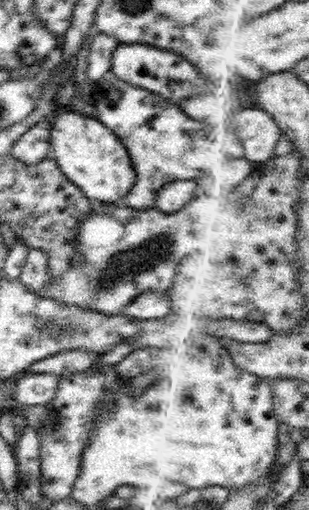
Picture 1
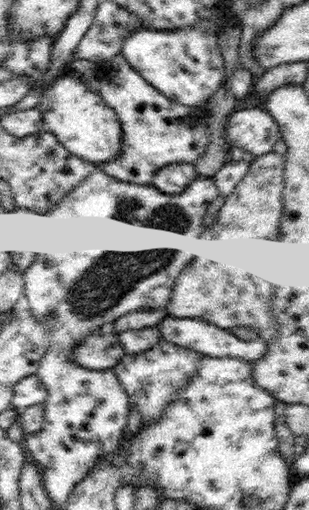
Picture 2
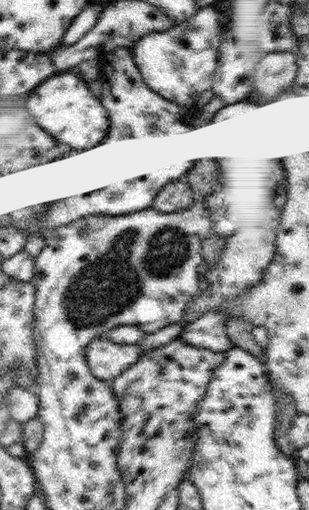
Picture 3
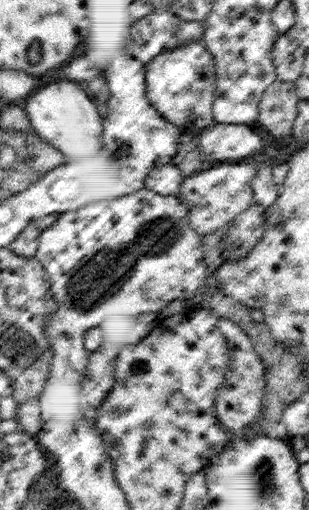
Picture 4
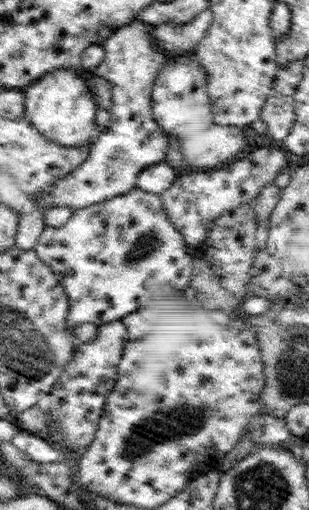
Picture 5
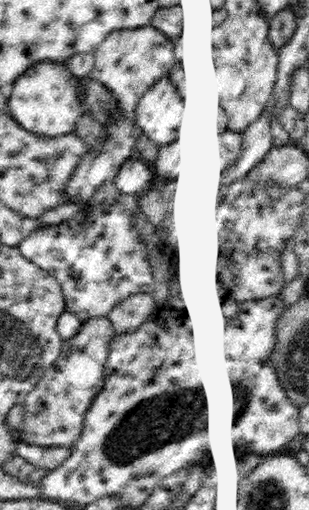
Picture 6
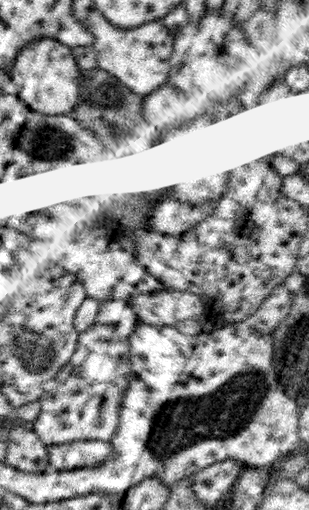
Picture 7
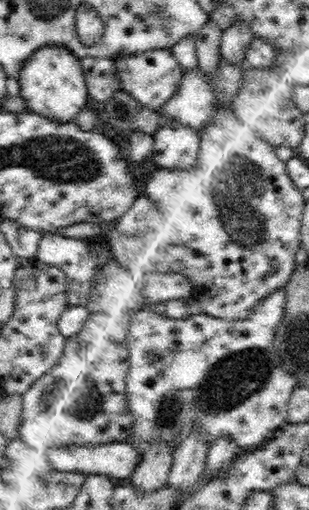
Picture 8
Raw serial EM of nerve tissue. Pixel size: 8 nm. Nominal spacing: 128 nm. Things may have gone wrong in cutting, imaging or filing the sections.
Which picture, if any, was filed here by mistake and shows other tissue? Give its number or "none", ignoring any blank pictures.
none

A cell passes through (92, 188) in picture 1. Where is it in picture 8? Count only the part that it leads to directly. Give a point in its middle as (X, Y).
(52, 84)

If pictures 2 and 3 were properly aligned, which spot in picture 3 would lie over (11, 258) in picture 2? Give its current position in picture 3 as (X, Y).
(14, 256)

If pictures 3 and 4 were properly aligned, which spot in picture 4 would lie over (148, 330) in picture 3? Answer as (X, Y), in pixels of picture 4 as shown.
(146, 313)

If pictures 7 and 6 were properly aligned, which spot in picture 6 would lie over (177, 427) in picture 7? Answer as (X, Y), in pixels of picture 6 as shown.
(150, 423)

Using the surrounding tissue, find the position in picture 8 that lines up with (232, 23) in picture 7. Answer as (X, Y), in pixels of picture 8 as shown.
(240, 40)

